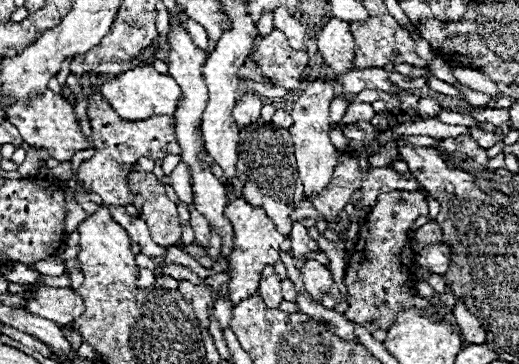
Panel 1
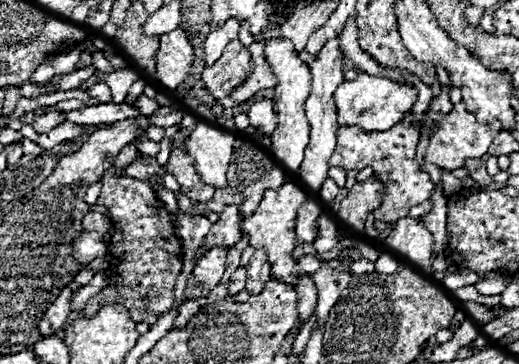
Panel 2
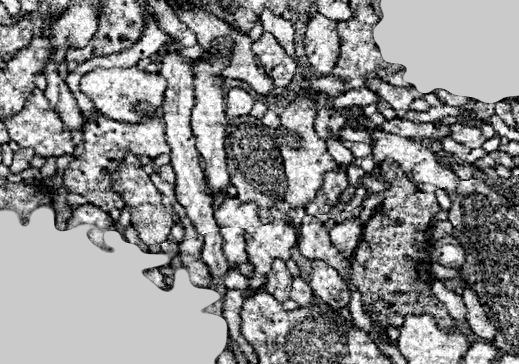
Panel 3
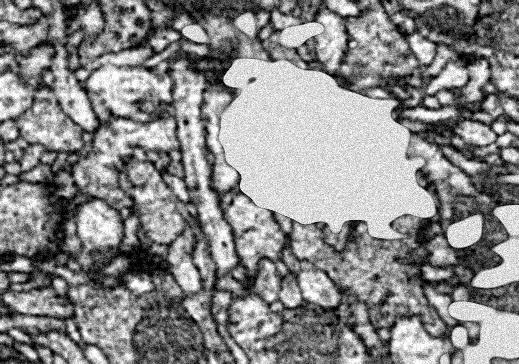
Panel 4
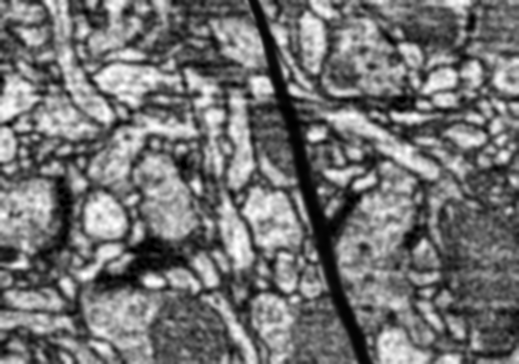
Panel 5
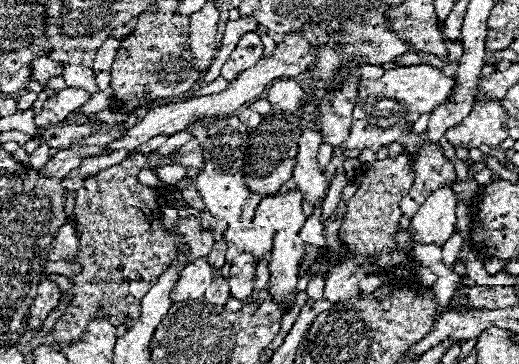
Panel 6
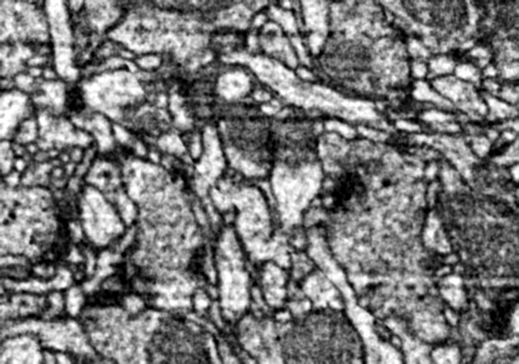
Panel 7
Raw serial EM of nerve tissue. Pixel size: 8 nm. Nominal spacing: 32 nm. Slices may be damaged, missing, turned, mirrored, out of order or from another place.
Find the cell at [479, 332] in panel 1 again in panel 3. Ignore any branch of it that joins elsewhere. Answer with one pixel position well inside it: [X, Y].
[483, 327]

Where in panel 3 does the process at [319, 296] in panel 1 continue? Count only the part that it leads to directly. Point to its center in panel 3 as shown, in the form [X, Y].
[326, 284]

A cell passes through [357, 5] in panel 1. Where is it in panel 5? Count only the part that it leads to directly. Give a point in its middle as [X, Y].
[320, 4]

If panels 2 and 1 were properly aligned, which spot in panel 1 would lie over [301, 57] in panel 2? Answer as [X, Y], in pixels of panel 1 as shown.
[212, 50]

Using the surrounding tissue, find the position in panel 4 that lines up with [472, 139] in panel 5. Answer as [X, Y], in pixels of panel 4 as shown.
[479, 136]

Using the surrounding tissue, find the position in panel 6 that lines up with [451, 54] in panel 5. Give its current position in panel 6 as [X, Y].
[68, 52]

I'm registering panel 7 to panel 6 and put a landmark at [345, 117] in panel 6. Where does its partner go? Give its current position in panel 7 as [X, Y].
[175, 107]

